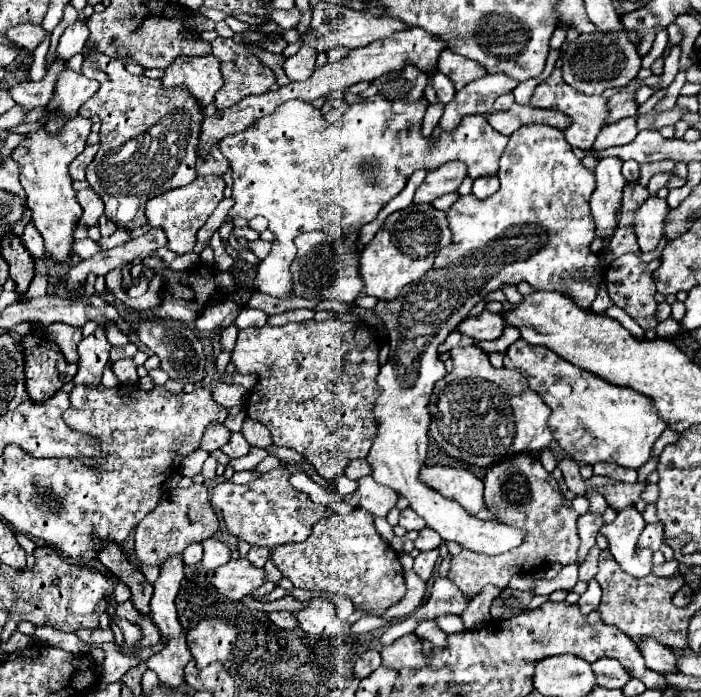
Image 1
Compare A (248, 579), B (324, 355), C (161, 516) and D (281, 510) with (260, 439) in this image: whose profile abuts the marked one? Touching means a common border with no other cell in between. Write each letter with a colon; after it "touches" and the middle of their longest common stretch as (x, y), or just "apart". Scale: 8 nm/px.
A: apart
B: touches (263, 425)
C: apart
D: apart

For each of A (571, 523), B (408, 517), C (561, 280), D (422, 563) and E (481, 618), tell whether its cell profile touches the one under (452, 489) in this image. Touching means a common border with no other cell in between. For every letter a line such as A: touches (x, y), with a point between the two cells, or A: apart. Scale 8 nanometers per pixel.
A: touches (482, 493)
B: apart
C: touches (443, 495)
D: apart
E: apart

